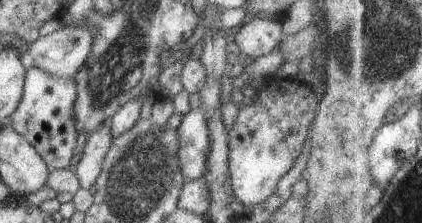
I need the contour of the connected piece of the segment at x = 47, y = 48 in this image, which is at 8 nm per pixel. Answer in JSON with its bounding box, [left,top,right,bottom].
[28,26,92,78]

